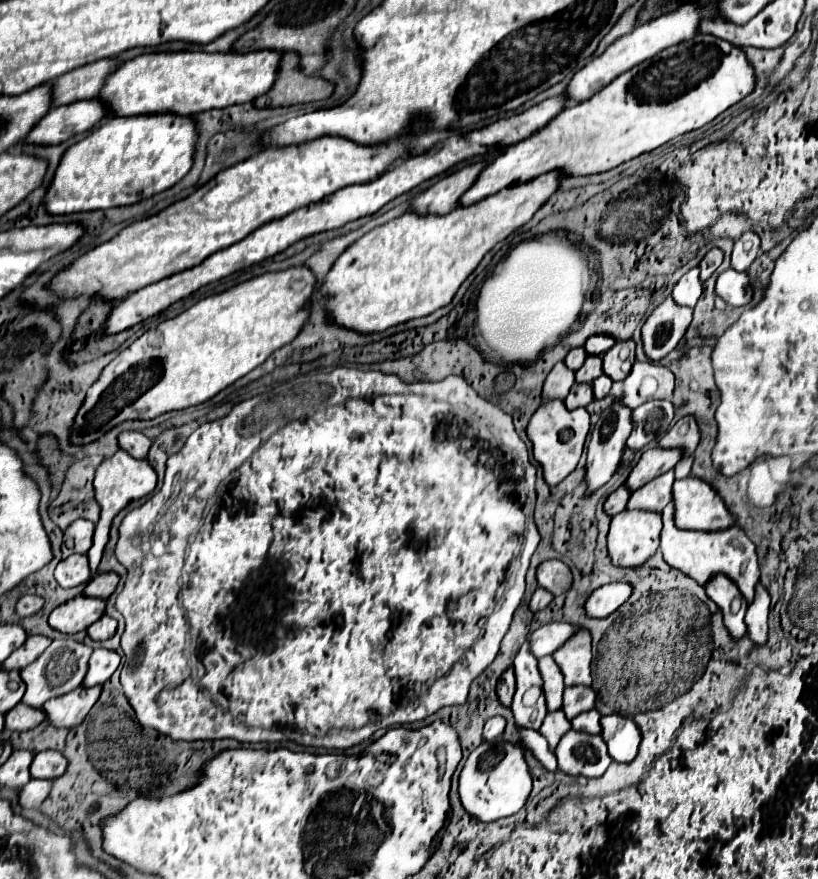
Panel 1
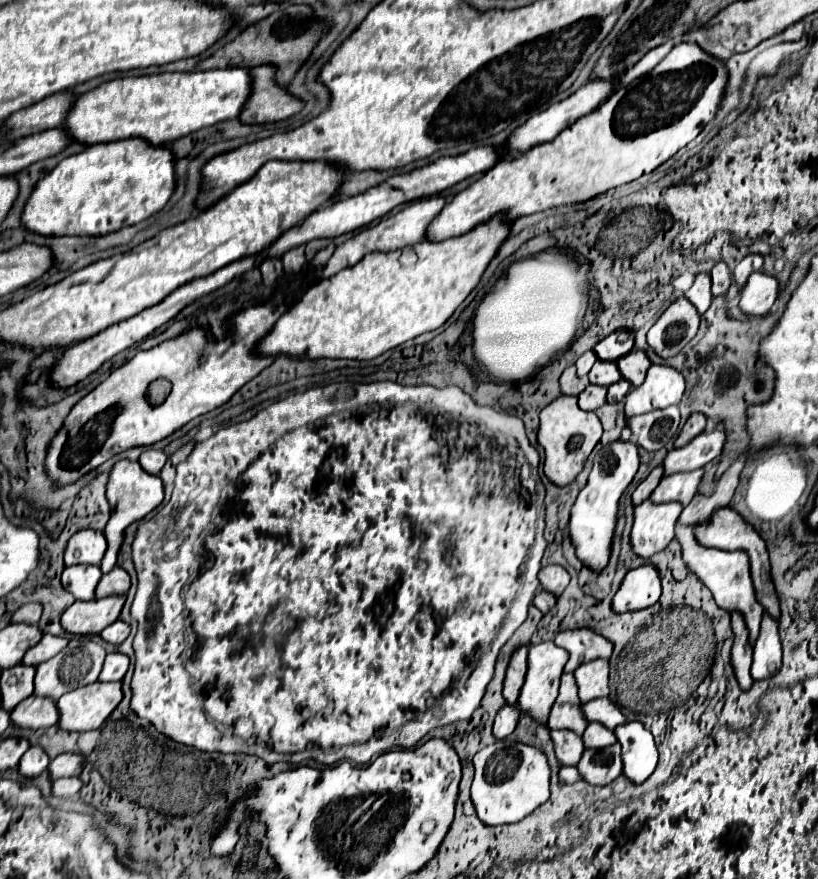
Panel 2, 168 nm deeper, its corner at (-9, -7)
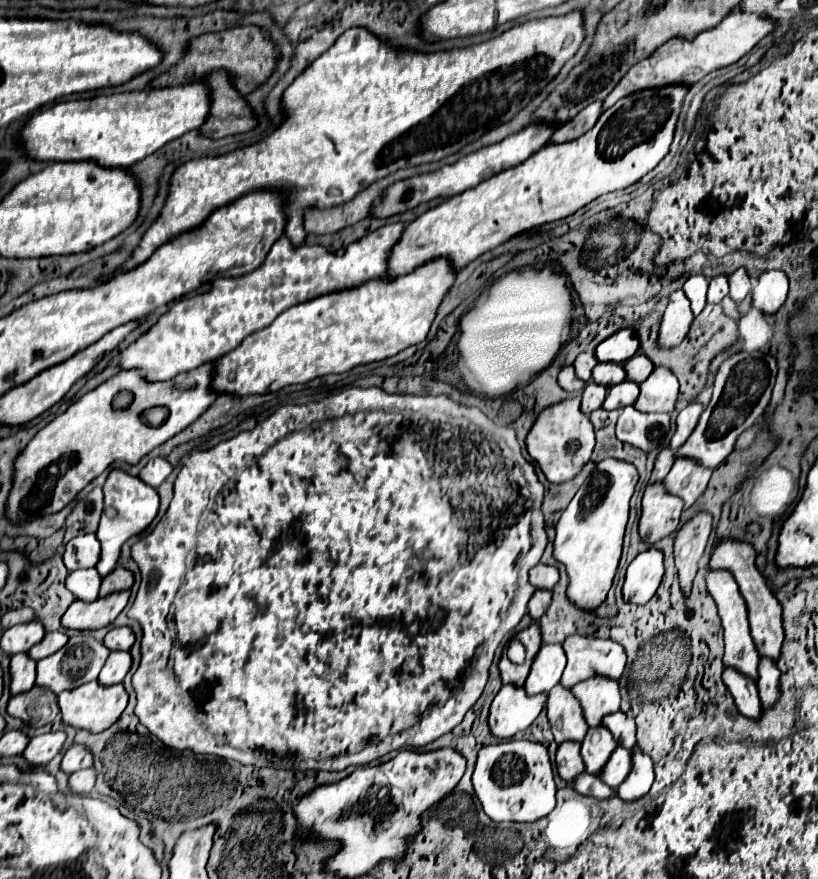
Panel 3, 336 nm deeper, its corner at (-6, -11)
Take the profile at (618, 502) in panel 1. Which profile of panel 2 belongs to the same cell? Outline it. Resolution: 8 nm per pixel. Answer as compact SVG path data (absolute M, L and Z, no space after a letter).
M657 466L657 468L637 486L637 490L633 492L633 504L639 504L641 500L647 500L647 498L651 496L653 488L659 484L661 478L663 478L663 466Z

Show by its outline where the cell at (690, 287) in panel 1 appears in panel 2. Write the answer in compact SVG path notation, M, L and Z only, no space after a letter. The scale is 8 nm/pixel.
M701 272L695 276L693 286L685 292L685 296L691 300L691 304L697 308L699 314L705 314L705 310L711 304L711 276L707 272Z

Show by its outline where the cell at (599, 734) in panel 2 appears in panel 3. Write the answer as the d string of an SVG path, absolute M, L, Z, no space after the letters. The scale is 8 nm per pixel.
M604 726L590 728L586 738L582 740L582 758L586 764L588 774L598 774L602 766L608 762L612 750L616 748L616 740L612 740L612 734Z

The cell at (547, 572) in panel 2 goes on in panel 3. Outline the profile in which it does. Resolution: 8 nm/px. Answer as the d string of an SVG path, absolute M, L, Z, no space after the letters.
M536 564L532 570L530 570L530 582L536 586L536 588L542 588L542 590L552 590L556 584L558 584L558 568L554 566L546 566L546 564Z

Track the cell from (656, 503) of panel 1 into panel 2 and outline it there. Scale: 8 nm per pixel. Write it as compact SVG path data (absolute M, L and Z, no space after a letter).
M705 470L667 474L661 478L659 486L653 490L651 500L655 500L657 504L681 502L683 506L687 506L693 500L693 496L697 494L697 486L699 486L703 474L705 474Z

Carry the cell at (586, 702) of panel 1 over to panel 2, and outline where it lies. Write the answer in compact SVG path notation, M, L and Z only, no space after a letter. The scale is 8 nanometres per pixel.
M599 698L599 700L593 700L591 704L583 704L583 714L587 720L601 722L609 730L627 722L625 714L609 698Z

